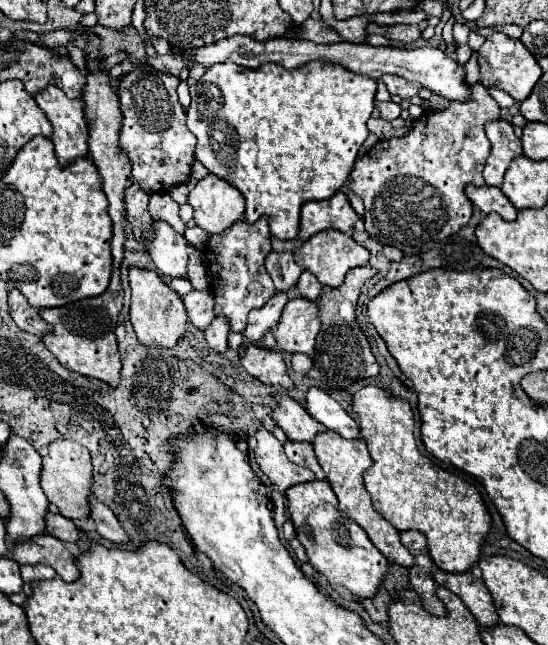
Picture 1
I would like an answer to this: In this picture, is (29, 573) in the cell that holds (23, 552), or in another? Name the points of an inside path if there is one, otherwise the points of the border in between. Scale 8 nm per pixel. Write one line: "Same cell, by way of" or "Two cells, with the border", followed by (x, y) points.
Two cells, with the border (20, 564), (48, 565), (55, 569), (55, 571), (57, 572), (57, 576)

